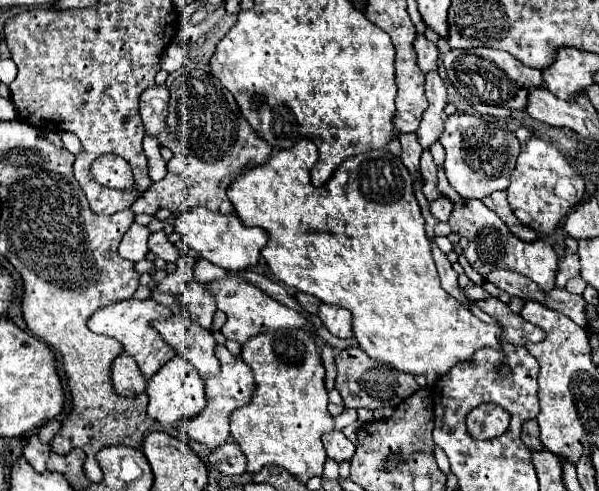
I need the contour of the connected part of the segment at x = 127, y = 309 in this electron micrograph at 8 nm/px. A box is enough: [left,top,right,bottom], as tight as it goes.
[87,299,175,379]

